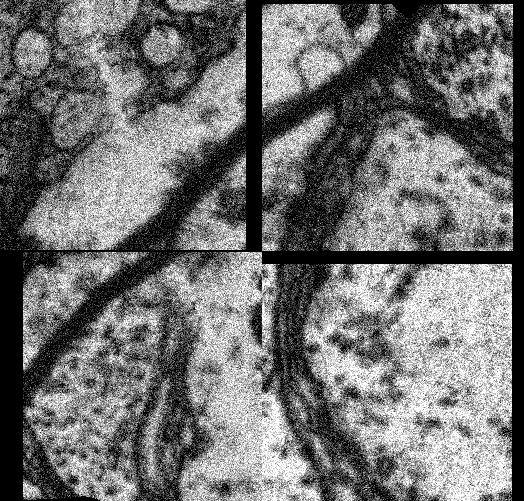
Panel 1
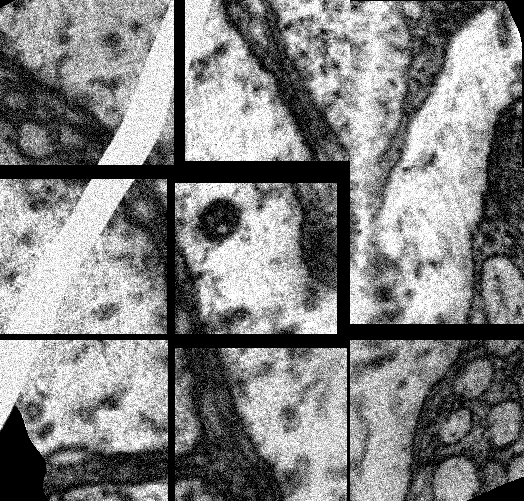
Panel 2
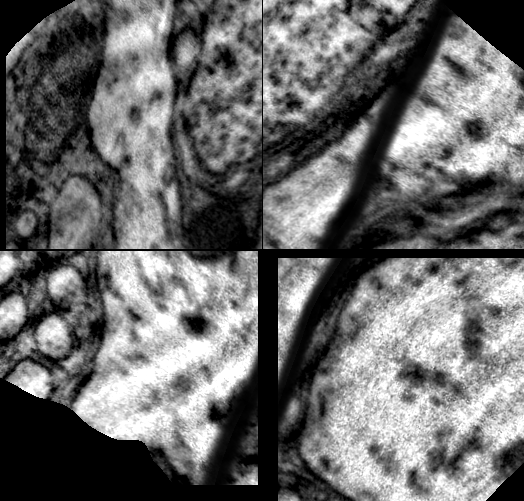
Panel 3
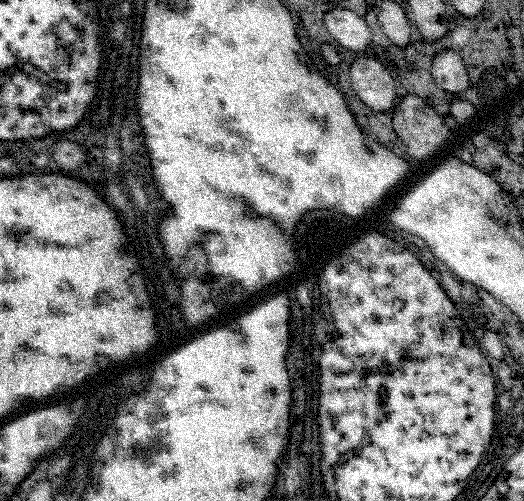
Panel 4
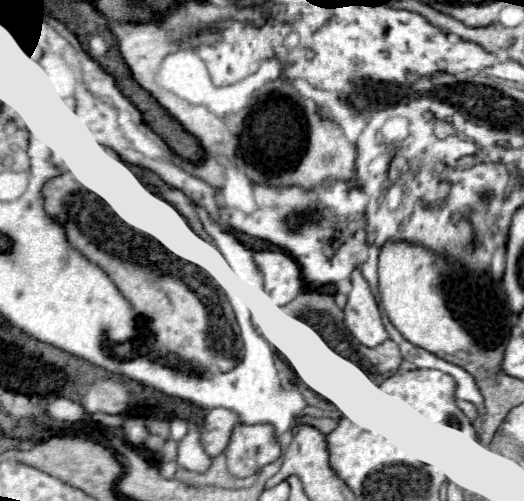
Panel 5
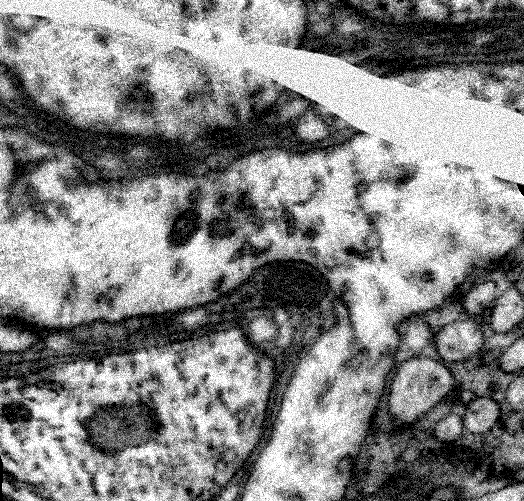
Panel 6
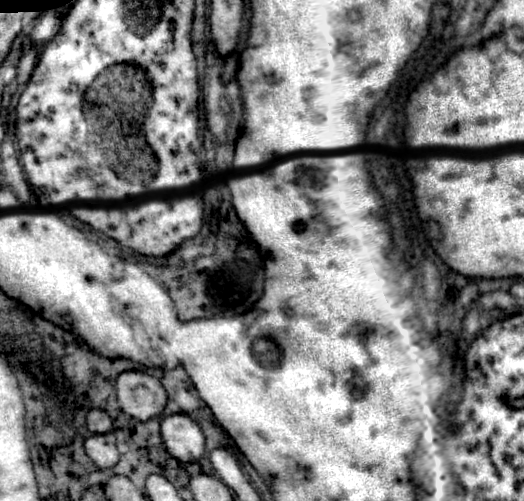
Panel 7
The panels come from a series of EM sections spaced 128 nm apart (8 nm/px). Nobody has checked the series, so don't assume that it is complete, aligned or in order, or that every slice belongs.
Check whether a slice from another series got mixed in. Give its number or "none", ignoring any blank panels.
5

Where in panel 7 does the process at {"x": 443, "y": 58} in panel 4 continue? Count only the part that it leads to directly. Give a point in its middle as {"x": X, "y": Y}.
{"x": 104, "y": 453}

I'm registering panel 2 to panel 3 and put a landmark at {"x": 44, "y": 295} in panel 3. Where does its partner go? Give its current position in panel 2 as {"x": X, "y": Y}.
{"x": 481, "y": 395}

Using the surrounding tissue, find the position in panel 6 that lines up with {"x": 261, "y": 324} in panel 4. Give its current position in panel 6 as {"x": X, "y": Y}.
{"x": 159, "y": 292}

